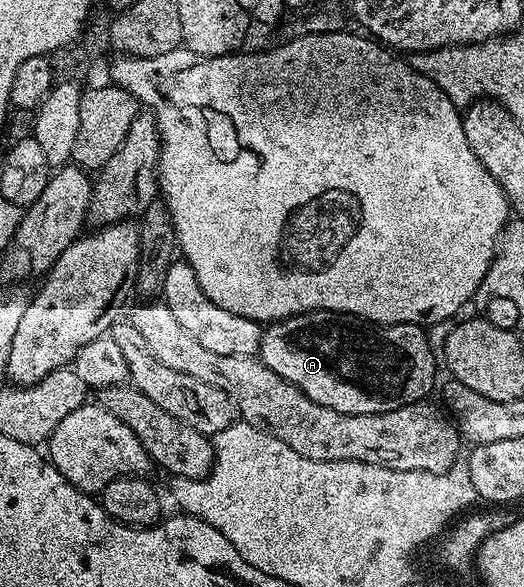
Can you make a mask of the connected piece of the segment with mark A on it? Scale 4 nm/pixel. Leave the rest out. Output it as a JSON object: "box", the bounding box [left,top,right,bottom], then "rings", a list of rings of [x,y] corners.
{"box":[258,310,438,416],"rings":[[[317,310],[315,312],[304,312],[301,316],[291,316],[279,322],[272,322],[263,329],[260,337],[260,351],[258,359],[260,363],[265,364],[270,370],[274,370],[274,374],[278,374],[282,378],[286,378],[286,382],[290,382],[298,390],[302,390],[302,394],[306,394],[306,398],[310,398],[314,402],[318,402],[318,406],[330,406],[330,410],[338,410],[344,416],[357,416],[358,414],[382,414],[390,410],[398,410],[407,404],[418,404],[425,399],[424,396],[432,388],[432,383],[436,380],[436,360],[438,364],[438,356],[432,353],[432,348],[428,345],[428,336],[423,327],[419,324],[389,324],[380,326],[371,322],[361,322],[359,319],[343,315],[339,312],[326,312]]]}

